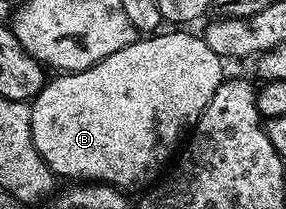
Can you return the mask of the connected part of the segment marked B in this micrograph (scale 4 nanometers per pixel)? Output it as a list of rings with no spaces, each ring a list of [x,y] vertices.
[[[173,28],[170,30],[173,30],[170,34],[157,32],[152,36],[138,37],[131,44],[119,48],[119,52],[111,52],[111,56],[107,56],[102,62],[86,70],[58,73],[53,76],[57,78],[50,77],[46,81],[44,88],[37,93],[37,97],[32,99],[30,120],[34,146],[38,149],[39,156],[48,164],[51,172],[58,179],[73,178],[69,180],[77,184],[104,184],[116,186],[122,192],[130,192],[129,190],[137,190],[140,186],[150,185],[149,187],[152,187],[162,177],[161,169],[165,165],[168,167],[171,159],[178,153],[179,143],[182,141],[181,130],[186,129],[185,131],[188,131],[190,128],[196,127],[199,116],[205,111],[211,96],[215,96],[215,92],[221,87],[221,83],[227,74],[227,71],[221,67],[221,62],[223,63],[222,55],[211,48],[207,48],[204,37],[200,33],[188,34],[185,31],[188,29],[185,28]]]

